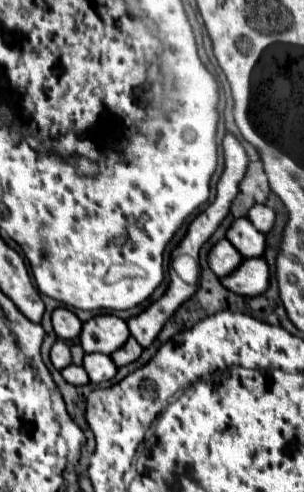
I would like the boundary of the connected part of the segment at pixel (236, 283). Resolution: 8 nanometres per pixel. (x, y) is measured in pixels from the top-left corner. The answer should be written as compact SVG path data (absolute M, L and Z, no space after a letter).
M262 257L258 259L246 259L238 265L238 269L226 277L220 279L222 287L236 295L244 297L256 297L262 295L268 289L268 277L270 269Z

